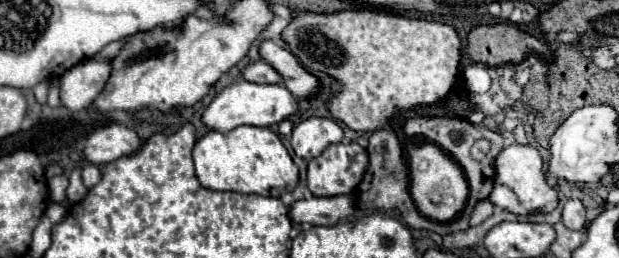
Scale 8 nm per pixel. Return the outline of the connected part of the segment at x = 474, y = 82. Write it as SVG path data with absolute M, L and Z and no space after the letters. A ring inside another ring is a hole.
M470 63L462 69L462 75L464 75L464 81L468 85L468 89L472 93L486 93L492 85L492 79L490 79L490 73L484 65L480 63Z

